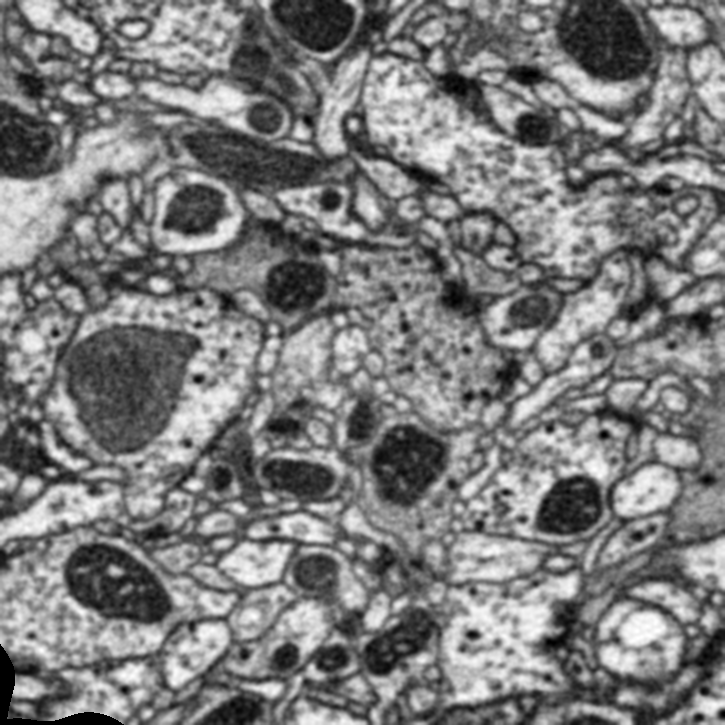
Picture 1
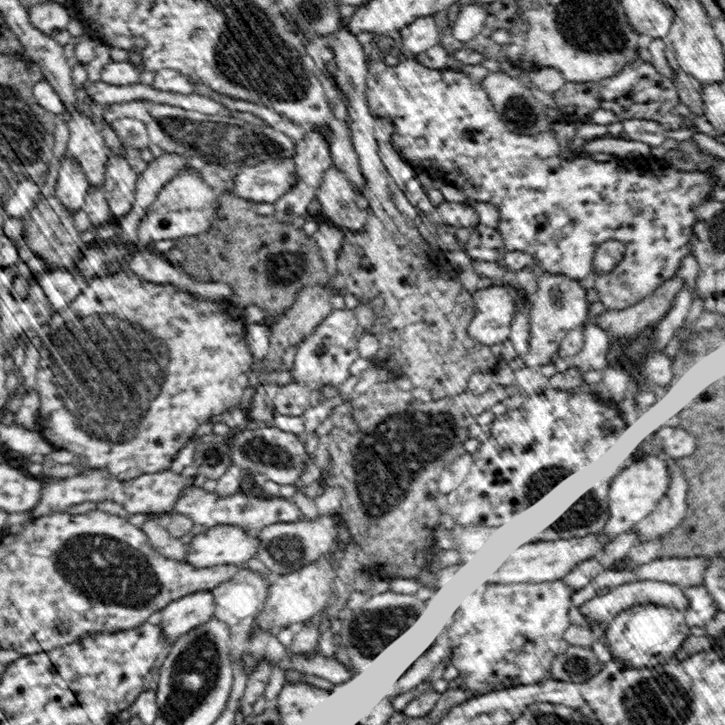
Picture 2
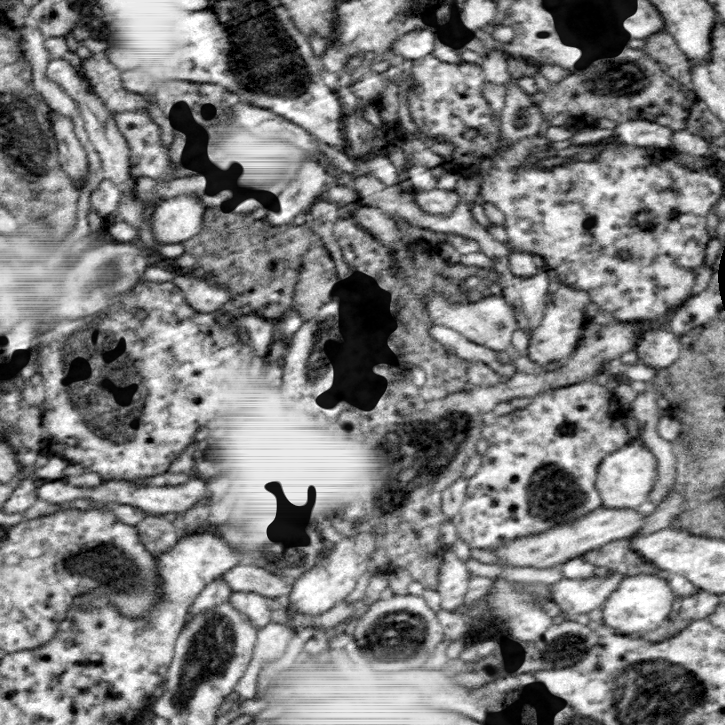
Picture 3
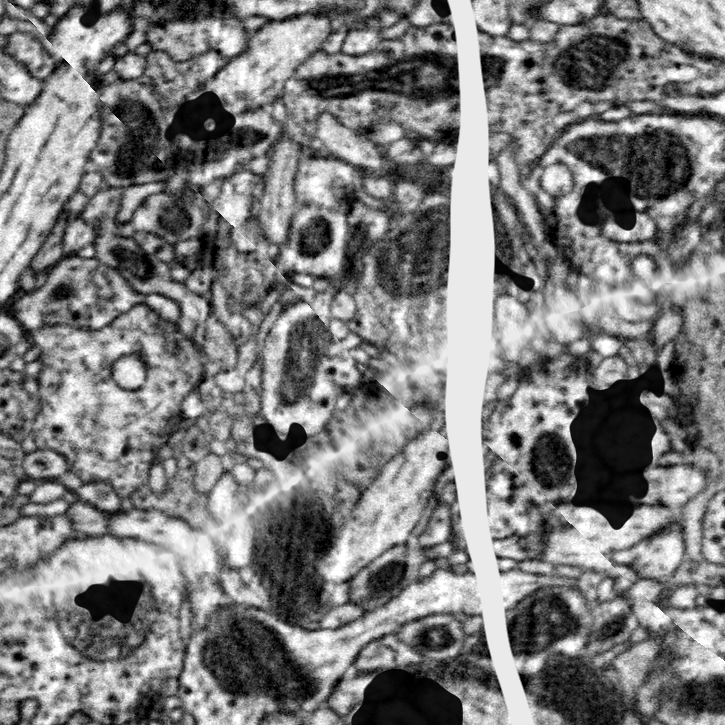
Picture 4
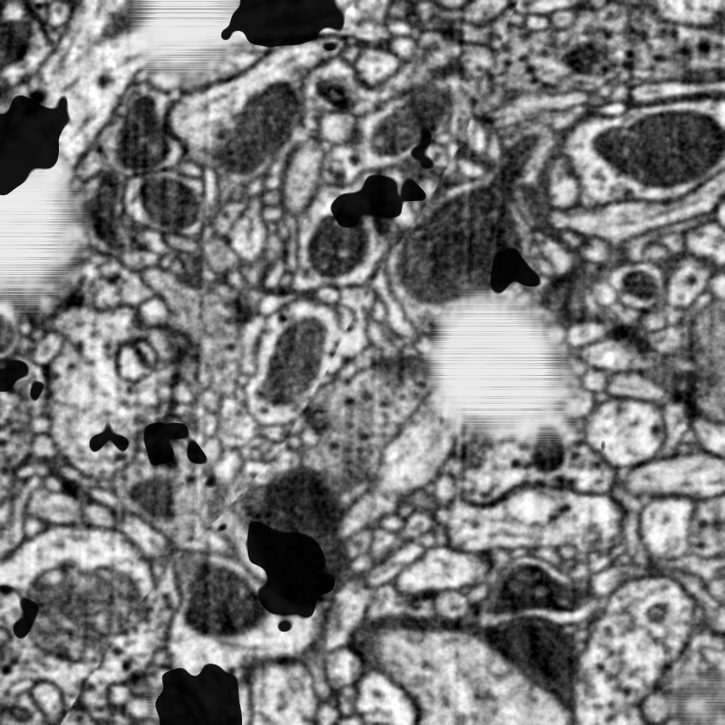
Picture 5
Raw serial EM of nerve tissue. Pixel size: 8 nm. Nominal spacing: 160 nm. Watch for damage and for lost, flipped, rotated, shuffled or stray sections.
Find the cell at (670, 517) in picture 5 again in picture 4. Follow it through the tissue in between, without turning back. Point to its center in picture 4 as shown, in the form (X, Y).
(656, 558)

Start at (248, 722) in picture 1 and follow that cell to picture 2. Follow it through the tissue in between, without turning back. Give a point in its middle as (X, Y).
(193, 686)

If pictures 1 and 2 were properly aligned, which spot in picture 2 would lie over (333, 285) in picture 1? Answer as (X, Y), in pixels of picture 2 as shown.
(329, 281)

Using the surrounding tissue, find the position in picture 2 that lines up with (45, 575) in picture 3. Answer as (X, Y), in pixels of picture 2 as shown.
(39, 568)

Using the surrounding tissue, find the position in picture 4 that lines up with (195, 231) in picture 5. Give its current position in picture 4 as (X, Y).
(191, 232)

